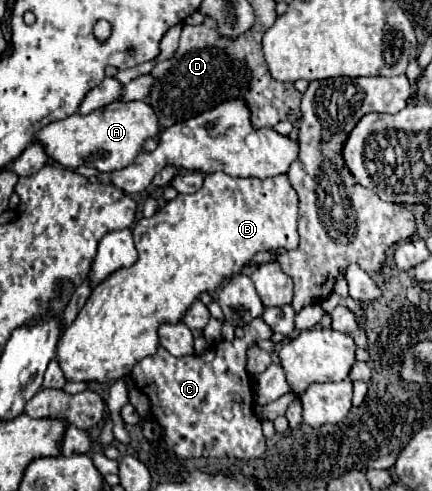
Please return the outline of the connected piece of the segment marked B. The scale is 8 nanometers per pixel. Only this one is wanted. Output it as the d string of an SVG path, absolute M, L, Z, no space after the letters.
M209 173L205 175L203 179L203 187L197 191L197 193L189 193L189 195L177 195L173 201L167 201L163 207L157 209L157 213L149 219L139 219L133 227L133 241L135 241L135 247L137 247L137 261L131 265L131 267L123 267L123 269L117 269L115 273L111 273L105 281L101 281L91 297L87 299L85 307L79 311L77 319L63 331L61 335L61 341L57 345L57 361L67 377L67 381L85 381L85 383L91 383L91 381L97 381L97 383L111 383L111 381L117 381L117 379L123 379L125 375L131 373L133 365L137 365L137 361L141 361L141 357L147 357L147 355L153 355L159 347L159 337L157 337L157 329L161 323L179 323L181 317L185 317L189 305L193 305L199 295L203 291L215 291L223 279L229 279L233 275L237 275L253 257L255 253L259 251L277 251L277 249L297 249L299 245L299 233L297 233L297 215L299 215L299 205L297 205L297 191L289 185L289 177L287 175L277 175L277 177L269 177L269 179L239 179L239 177L229 177L227 173Z

